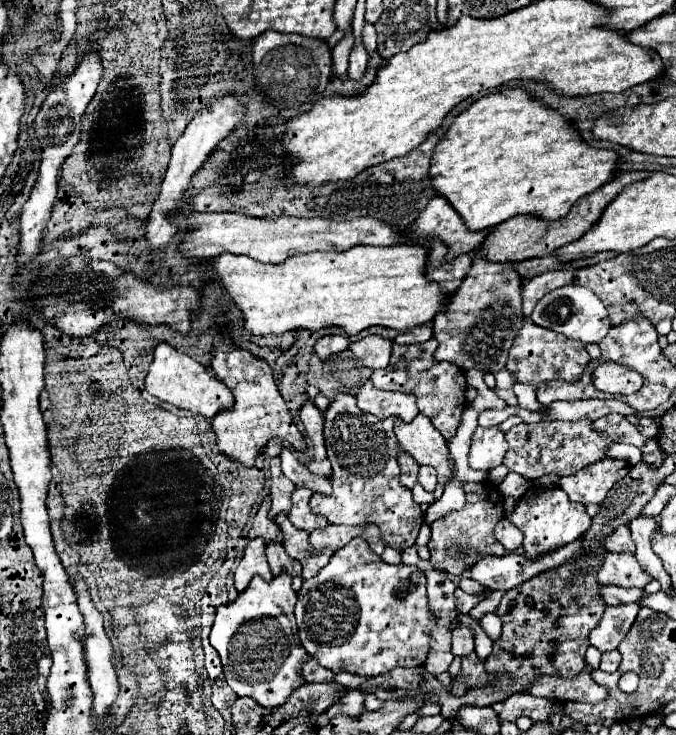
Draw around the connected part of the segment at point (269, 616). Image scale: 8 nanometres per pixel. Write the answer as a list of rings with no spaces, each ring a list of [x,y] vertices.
[[[281,571],[271,581],[255,575],[235,601],[217,609],[217,617],[211,627],[211,645],[221,657],[229,687],[239,697],[251,697],[263,707],[277,707],[285,703],[289,693],[305,683],[301,677],[301,665],[309,659],[309,653],[305,653],[305,647],[297,637],[293,617],[297,593],[293,591],[291,581],[293,577],[287,571]]]

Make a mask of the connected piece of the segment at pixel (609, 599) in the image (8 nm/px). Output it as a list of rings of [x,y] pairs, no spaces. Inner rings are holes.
[[[601,585],[599,595],[605,605],[621,605],[621,603],[637,603],[643,597],[643,589],[625,589],[617,585]]]

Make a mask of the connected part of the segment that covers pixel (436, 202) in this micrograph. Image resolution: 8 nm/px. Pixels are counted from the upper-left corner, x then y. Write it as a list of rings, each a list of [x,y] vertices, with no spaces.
[[[435,197],[433,201],[429,201],[429,205],[421,211],[421,217],[417,217],[417,221],[407,229],[407,233],[411,237],[419,237],[419,239],[439,237],[441,241],[445,241],[447,247],[449,247],[449,257],[445,257],[445,259],[457,257],[459,253],[471,253],[473,249],[481,247],[481,243],[487,239],[489,231],[491,229],[483,229],[483,231],[471,231],[471,229],[467,229],[467,225],[461,219],[461,215],[447,203],[445,197]]]

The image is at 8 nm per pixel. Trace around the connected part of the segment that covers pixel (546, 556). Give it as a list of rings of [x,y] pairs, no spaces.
[[[577,539],[565,547],[559,547],[559,549],[553,549],[551,553],[543,553],[541,557],[533,557],[533,559],[527,559],[525,553],[521,549],[517,551],[509,551],[505,555],[481,555],[475,565],[471,567],[471,577],[475,581],[479,581],[481,585],[489,587],[489,589],[501,589],[501,591],[509,591],[513,587],[519,587],[523,585],[523,581],[529,581],[529,577],[535,577],[539,573],[545,573],[545,571],[551,571],[551,569],[557,569],[561,565],[565,565],[567,561],[571,561],[573,557],[579,557],[583,553],[583,539]]]

